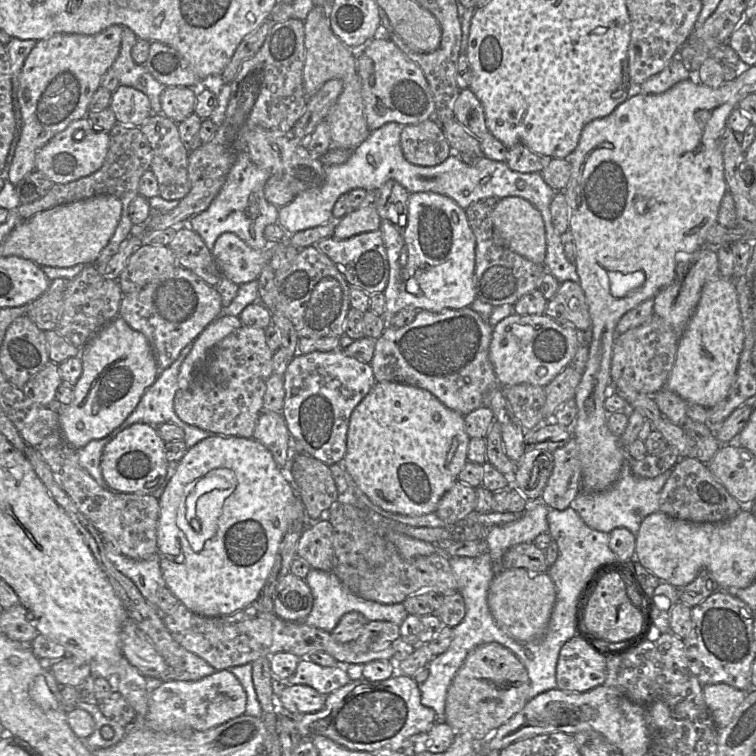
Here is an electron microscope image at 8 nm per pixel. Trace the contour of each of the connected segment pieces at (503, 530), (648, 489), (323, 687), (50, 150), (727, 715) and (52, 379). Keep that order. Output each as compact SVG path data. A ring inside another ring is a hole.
M541 499L527 500L527 509L517 520L487 529L486 552L491 557L495 575L504 570L502 557L513 545L533 542L543 532L548 532L547 513L549 508Z
M626 455L620 475L612 486L601 492L581 490L571 502L570 507L579 514L581 519L590 528L610 534L613 529L624 527L636 537L643 519L652 513L660 511L660 492L672 469L668 469L654 478L643 478L632 473L629 459L630 457Z
M301 658L295 672L286 682L291 685L310 686L320 694L327 696L345 686L349 681L343 665L323 667L306 658Z
M85 116L71 122L63 131L54 135L35 156L36 170L45 174L55 184L65 184L89 176L99 170L107 156L109 133L95 129ZM78 130L84 131L81 139L75 139Z
M711 684L703 687L703 696L712 719L718 729L726 727L738 706L745 700L747 692L728 684Z
M49 361L22 388L24 394L32 401L47 406L56 399L56 391L62 382L58 364Z

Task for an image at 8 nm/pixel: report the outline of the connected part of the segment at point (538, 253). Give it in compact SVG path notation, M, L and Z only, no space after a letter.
M505 197L500 199L492 210L495 242L521 255L527 260L542 265L546 256L545 227L540 212L526 199Z

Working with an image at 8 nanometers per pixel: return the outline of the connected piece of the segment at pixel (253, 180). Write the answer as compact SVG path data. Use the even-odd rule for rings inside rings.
M247 151L239 153L227 180L208 209L194 215L187 224L197 232L210 251L218 237L225 232L235 233L254 249L264 249L269 244L264 230L269 224L278 223L279 208L267 201L264 194L265 184L271 173L256 165Z

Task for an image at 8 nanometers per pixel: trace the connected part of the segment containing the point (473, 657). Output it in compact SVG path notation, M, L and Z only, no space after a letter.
M497 642L479 645L467 655L449 686L444 721L455 732L469 733L475 742L483 742L526 705L530 700L529 691L530 679L527 670L511 650Z

